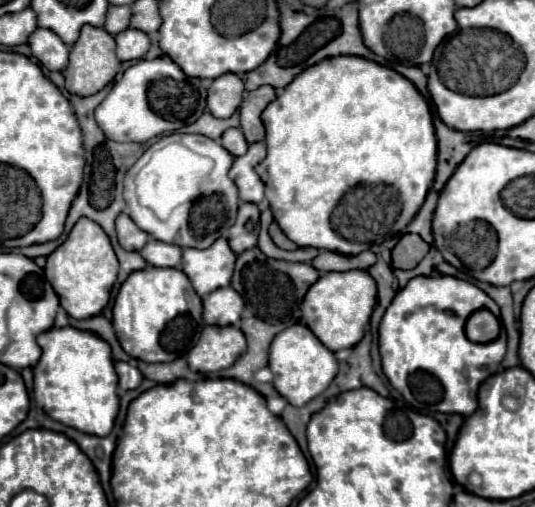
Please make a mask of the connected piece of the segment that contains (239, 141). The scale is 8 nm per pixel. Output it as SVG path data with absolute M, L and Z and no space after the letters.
M228 128L222 138L220 138L220 144L232 154L232 156L242 156L248 148L248 142L246 138L242 136L242 130L240 128Z

